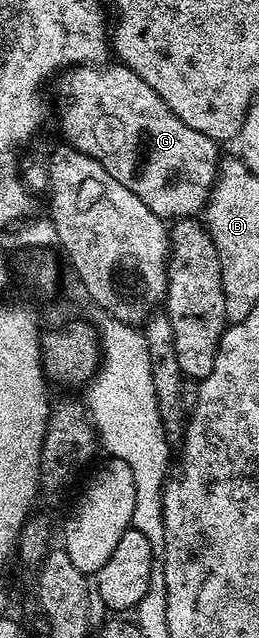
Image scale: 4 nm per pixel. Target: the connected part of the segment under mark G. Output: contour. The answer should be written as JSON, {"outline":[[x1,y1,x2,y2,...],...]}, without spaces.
{"outline":[[118,62,110,66,76,66,63,78,63,85,59,88,63,95,59,128,74,151,85,152,96,160,121,182,121,186,133,190,133,194,137,194,137,198,141,198,141,202,145,202,145,206,149,206,149,210,165,222,176,218,195,218,206,209,221,163,220,145,216,141,185,126,185,122,181,122,181,118,165,106,163,99,147,82]]}

